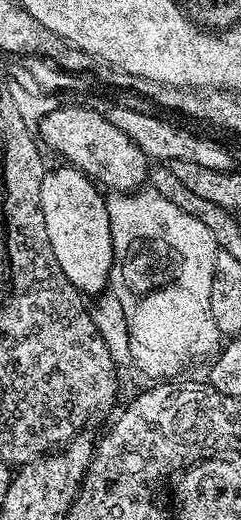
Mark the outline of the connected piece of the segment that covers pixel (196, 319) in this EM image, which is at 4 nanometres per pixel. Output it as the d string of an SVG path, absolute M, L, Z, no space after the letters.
M152 188L110 193L105 207L111 224L113 267L109 273L109 286L114 295L102 292L92 299L93 323L99 328L99 336L103 336L103 344L107 344L107 352L111 352L111 360L119 368L134 362L153 380L172 379L180 375L177 373L192 358L208 359L223 338L217 331L215 316L211 316L211 284L219 253L217 241L200 220L187 216L183 208L171 204L171 200Z

